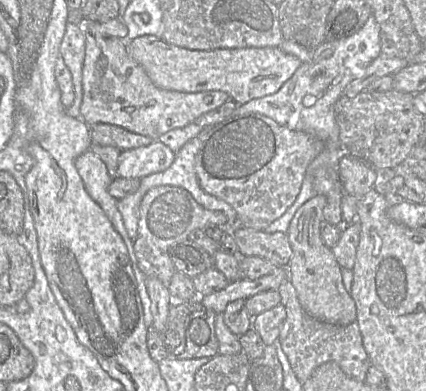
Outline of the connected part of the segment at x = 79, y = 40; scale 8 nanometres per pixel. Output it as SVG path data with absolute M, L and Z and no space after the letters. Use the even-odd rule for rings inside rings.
M67 22L60 44L59 57L64 61L72 75L75 99L68 108L68 113L80 117L80 105L83 99L82 69L85 57L85 37L81 25Z

